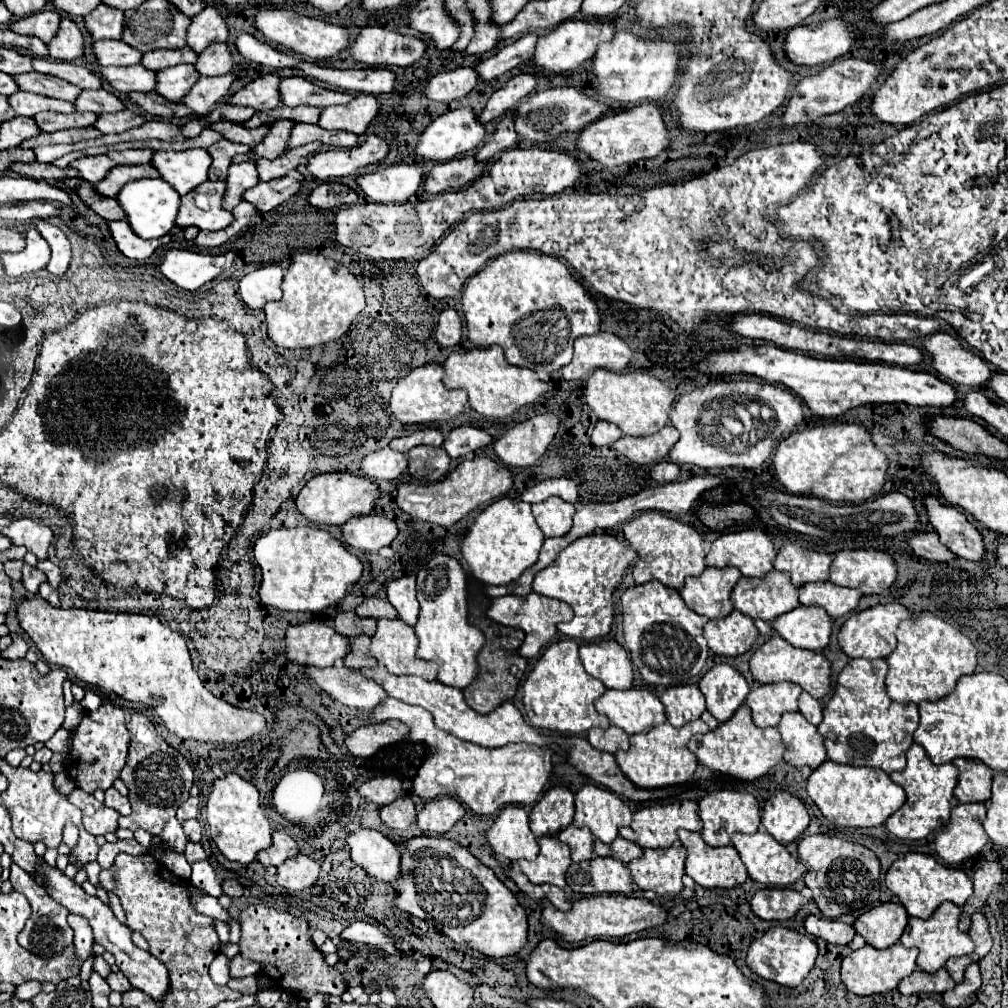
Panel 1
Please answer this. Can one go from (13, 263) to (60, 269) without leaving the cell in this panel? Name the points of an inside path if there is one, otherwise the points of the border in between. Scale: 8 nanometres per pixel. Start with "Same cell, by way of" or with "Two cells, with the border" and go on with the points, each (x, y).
Two cells, with the border (36, 228), (42, 235), (42, 238), (48, 242), (49, 249), (51, 249), (51, 256), (46, 268)

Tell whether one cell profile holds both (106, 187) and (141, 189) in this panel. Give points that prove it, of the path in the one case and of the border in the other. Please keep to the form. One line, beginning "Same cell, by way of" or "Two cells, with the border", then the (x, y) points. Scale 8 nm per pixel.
Two cells, with the border (115, 198), (116, 194), (119, 194), (120, 190), (126, 184), (128, 184), (128, 182), (133, 182), (141, 179), (154, 179), (159, 177)

